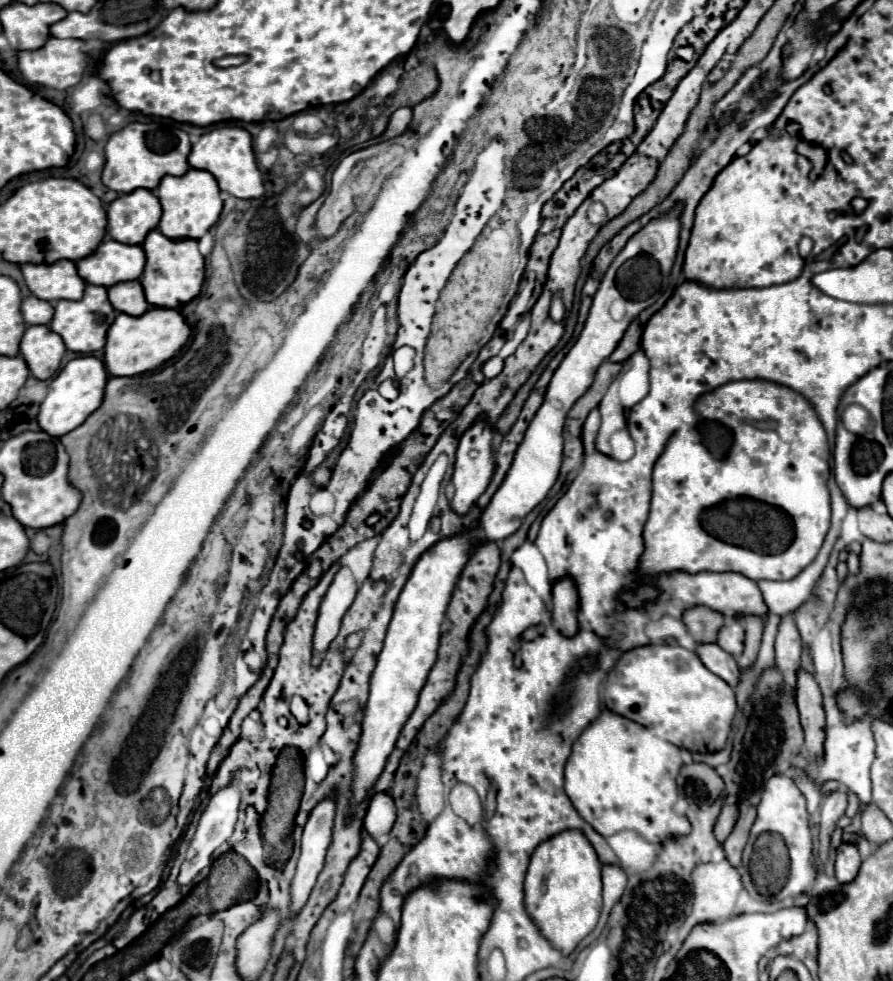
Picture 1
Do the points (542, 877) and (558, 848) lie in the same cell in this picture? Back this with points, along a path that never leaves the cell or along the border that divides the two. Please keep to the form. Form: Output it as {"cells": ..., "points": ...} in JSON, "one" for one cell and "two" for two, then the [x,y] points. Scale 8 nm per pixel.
{"cells":"one","points":[[551,866]]}

